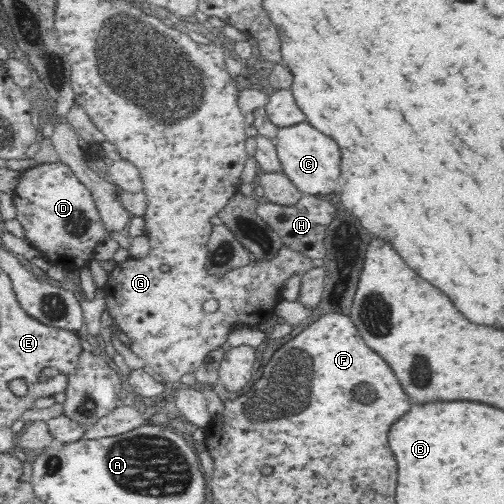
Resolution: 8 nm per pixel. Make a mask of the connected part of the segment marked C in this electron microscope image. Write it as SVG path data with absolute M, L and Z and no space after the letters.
M305 122L279 128L275 143L283 171L300 192L320 196L332 194L336 190L342 156L338 144L332 138L324 136L322 132L314 130L309 123Z

